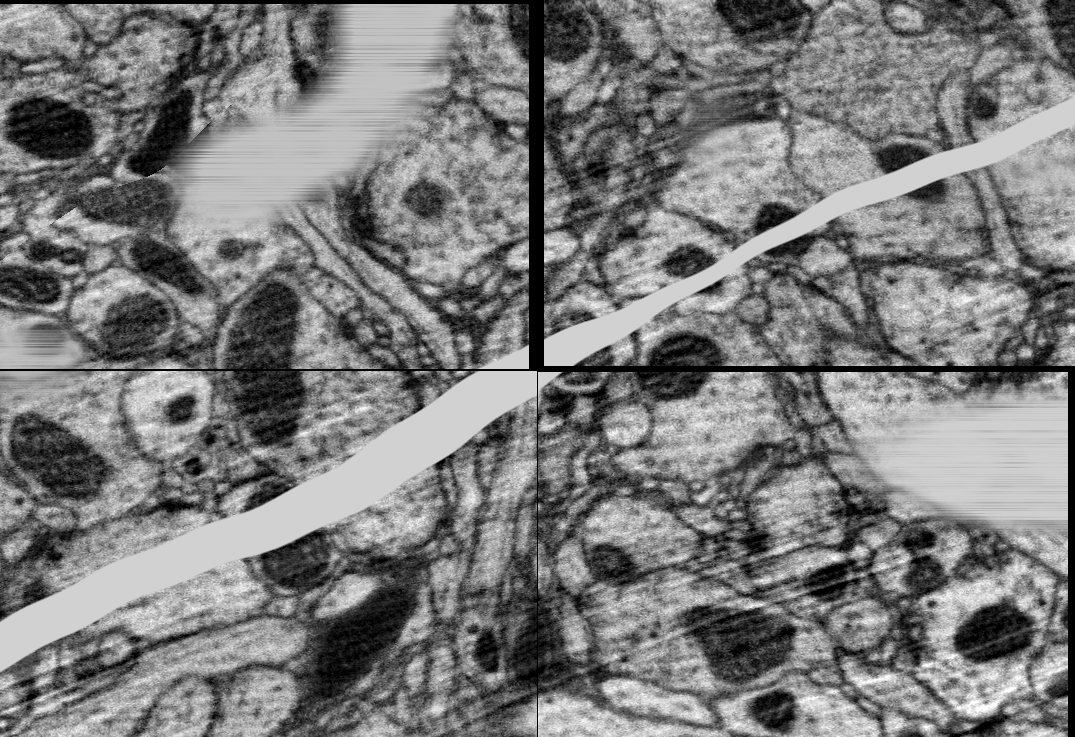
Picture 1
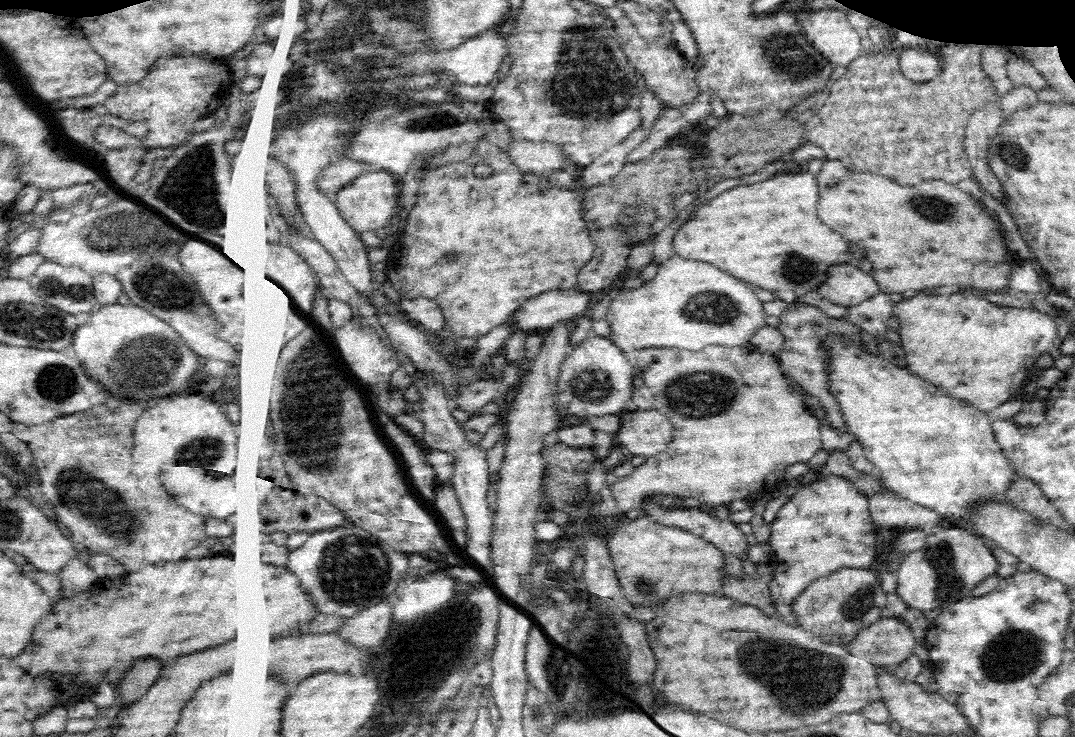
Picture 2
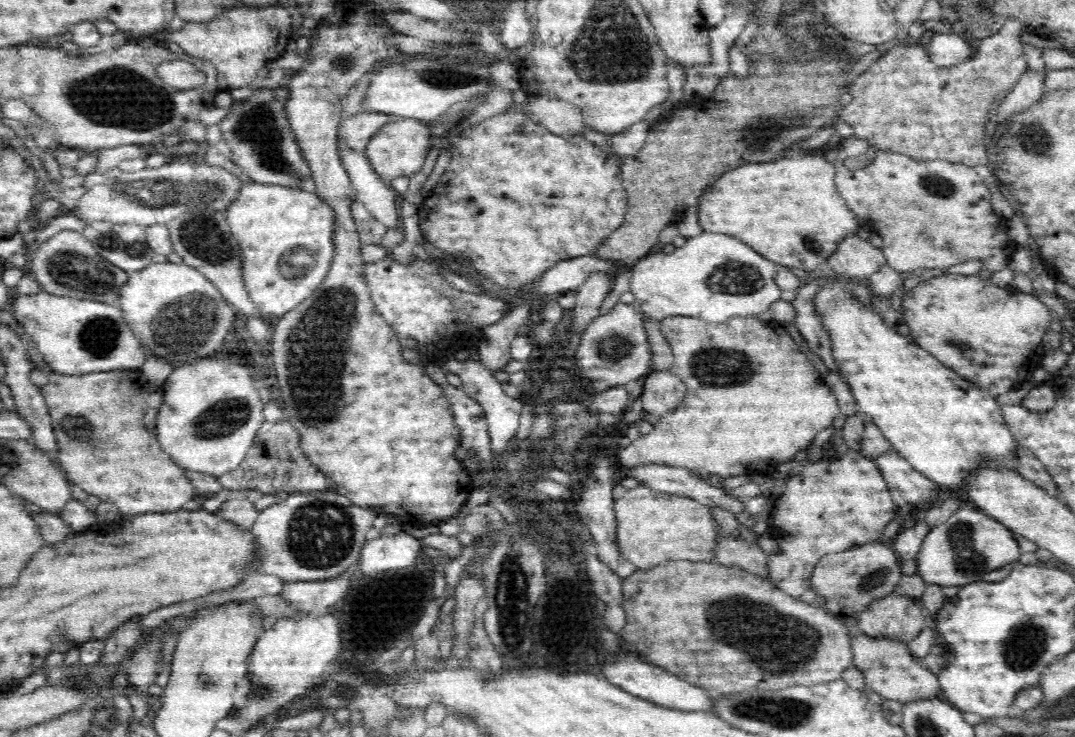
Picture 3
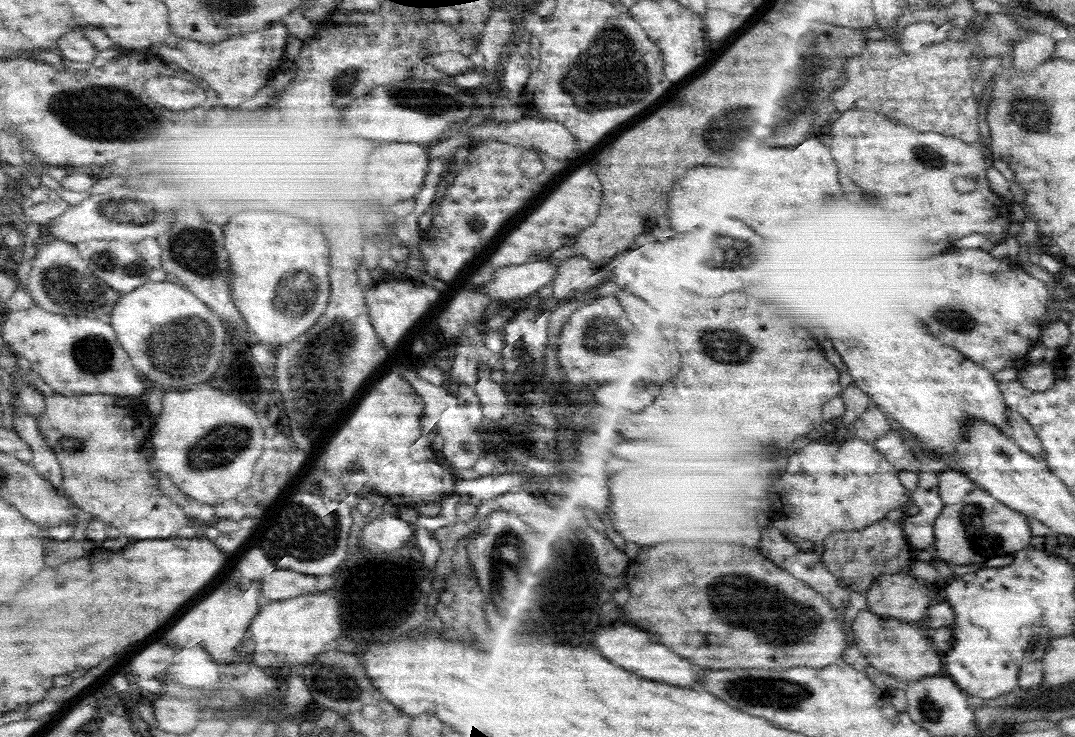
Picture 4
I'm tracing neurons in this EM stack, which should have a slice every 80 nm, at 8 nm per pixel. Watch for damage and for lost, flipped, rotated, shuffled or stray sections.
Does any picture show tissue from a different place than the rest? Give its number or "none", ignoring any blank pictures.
none

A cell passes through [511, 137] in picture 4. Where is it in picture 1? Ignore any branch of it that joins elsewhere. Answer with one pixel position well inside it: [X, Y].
[510, 106]

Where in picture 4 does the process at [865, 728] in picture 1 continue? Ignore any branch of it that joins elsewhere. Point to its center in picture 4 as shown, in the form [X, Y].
[839, 707]

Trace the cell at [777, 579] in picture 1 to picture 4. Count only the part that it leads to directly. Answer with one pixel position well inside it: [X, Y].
[857, 558]

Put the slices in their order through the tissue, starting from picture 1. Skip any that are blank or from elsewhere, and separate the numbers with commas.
1, 2, 3, 4

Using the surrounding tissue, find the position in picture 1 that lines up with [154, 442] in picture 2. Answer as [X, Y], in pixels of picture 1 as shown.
[134, 399]

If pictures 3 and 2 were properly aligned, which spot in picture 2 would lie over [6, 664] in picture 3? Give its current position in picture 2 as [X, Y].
[15, 721]

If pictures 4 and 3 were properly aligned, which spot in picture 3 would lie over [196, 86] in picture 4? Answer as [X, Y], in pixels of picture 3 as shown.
[200, 67]

